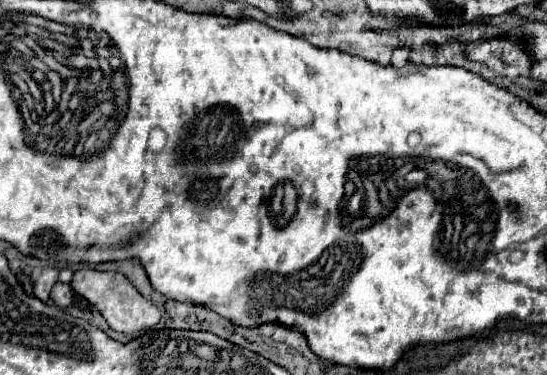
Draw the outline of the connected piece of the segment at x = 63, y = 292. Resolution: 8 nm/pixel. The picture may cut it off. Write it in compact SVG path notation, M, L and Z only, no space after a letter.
M55 283L51 289L51 299L57 307L69 307L73 303L73 289L67 283Z

